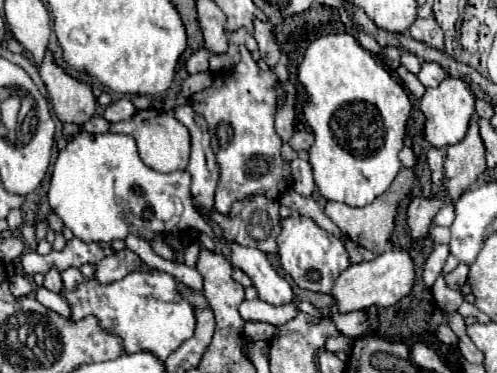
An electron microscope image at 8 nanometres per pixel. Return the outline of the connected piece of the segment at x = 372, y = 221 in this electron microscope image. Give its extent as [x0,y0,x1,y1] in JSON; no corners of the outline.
[324,168,414,254]

